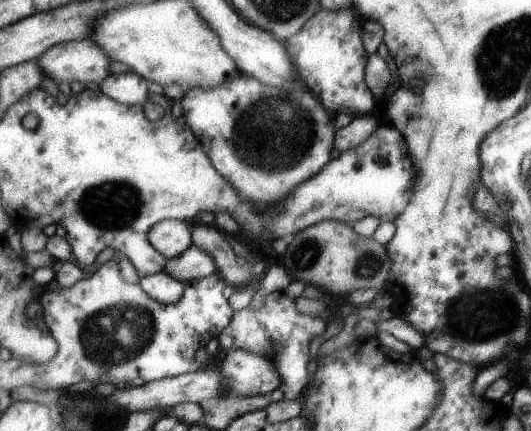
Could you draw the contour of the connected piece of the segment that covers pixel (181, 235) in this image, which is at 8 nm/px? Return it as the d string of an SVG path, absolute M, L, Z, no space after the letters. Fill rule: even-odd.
M163 220L155 223L148 239L162 255L168 259L176 258L193 245L192 229L194 226L187 221Z

